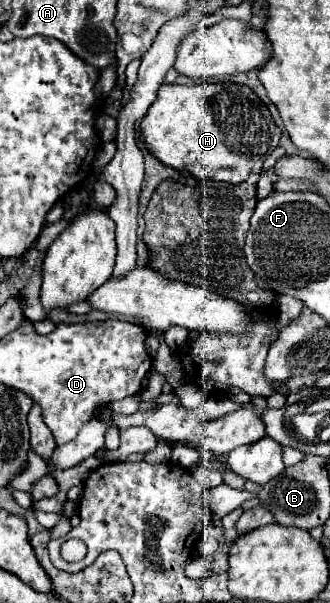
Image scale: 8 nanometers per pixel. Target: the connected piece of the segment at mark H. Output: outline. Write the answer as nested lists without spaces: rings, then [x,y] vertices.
[[[219,82],[215,86],[163,84],[159,88],[157,100],[141,120],[141,142],[163,164],[177,170],[189,170],[201,180],[219,180],[233,184],[247,180],[251,172],[259,172],[263,168],[265,158],[279,146],[279,136],[281,130],[273,122],[269,108],[259,100],[259,96],[251,88],[233,82]]]

